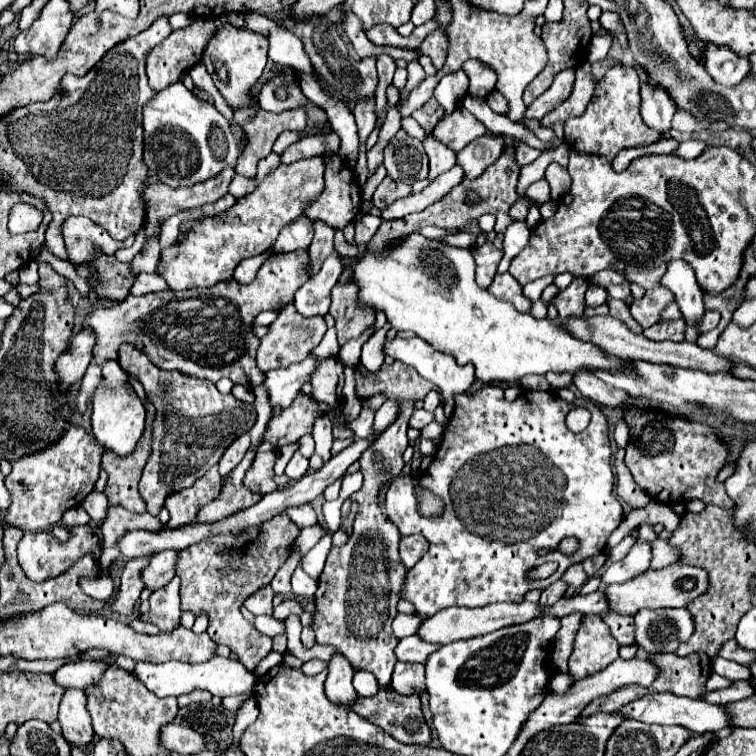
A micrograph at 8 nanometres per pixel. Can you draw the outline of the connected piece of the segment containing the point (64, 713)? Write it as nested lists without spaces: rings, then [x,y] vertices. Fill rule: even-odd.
[[[67,689],[59,707],[59,725],[65,741],[73,747],[89,747],[95,741],[91,717],[85,707],[85,693],[81,689]]]

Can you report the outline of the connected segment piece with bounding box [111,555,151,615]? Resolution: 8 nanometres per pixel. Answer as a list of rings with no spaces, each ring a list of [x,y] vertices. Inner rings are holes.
[[[151,555],[147,557],[135,557],[131,559],[125,569],[123,569],[123,575],[121,575],[121,587],[119,587],[119,593],[115,597],[115,601],[111,603],[113,611],[121,613],[121,615],[129,615],[143,591],[143,579],[141,579],[141,571],[149,565],[149,559]]]

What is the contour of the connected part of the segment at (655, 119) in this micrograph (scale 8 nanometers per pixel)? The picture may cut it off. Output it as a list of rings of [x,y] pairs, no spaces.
[[[645,81],[641,83],[641,115],[645,119],[645,123],[659,131],[661,137],[669,137],[671,131],[671,119],[675,115],[675,107],[673,103],[669,103],[669,95],[665,95],[665,91],[657,91],[655,87],[645,87]]]

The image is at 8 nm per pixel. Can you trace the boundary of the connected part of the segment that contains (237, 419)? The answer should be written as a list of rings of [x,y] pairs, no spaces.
[[[123,343],[119,349],[119,365],[127,375],[137,377],[149,401],[155,405],[157,415],[153,421],[153,451],[143,469],[139,481],[139,493],[147,505],[147,513],[159,515],[165,499],[171,493],[191,487],[199,477],[203,477],[213,465],[219,463],[223,451],[243,433],[249,433],[257,421],[255,407],[237,401],[233,395],[221,395],[215,383],[185,375],[181,371],[163,371],[149,361],[149,357]]]

